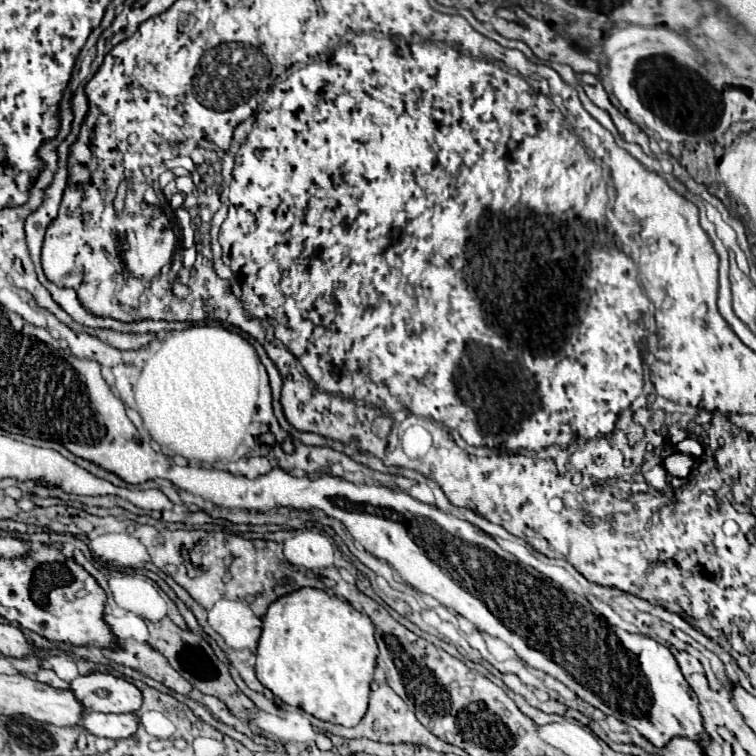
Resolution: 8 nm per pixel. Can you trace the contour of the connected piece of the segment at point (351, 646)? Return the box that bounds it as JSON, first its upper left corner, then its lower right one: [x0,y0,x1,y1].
[256,588,378,726]

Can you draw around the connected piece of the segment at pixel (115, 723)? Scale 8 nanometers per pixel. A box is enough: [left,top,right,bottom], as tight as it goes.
[80,712,138,738]

